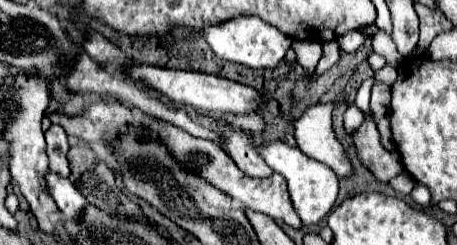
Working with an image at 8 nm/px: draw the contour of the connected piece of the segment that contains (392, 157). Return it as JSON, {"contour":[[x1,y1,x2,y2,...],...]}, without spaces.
{"contour":[[364,113,364,123,356,129,354,143,358,149,360,161,376,175,378,181,388,183,392,177,396,177,402,171,398,153,384,151,384,147,380,145,376,123,372,121,370,113]]}

